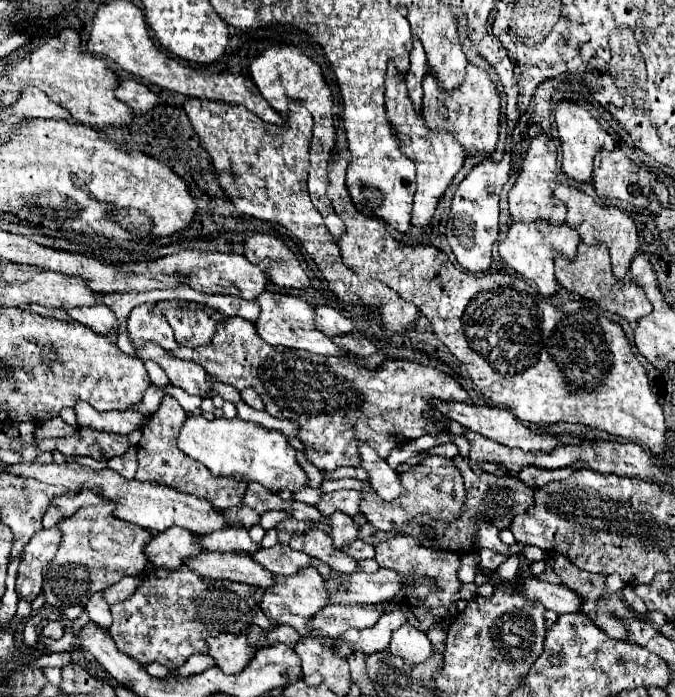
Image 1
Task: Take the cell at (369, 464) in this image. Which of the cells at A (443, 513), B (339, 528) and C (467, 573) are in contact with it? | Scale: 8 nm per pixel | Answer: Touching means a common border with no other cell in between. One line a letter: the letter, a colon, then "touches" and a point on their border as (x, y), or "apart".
A: touches (396, 498)
B: apart
C: apart

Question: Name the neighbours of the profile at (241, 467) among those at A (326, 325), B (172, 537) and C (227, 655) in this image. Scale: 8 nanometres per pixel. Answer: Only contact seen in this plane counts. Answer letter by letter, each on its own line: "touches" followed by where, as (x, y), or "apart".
A: apart
B: apart
C: apart

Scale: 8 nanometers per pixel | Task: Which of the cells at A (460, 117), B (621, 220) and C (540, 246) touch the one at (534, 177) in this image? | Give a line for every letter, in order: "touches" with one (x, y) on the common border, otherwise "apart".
A: apart
B: touches (560, 200)
C: touches (536, 219)

